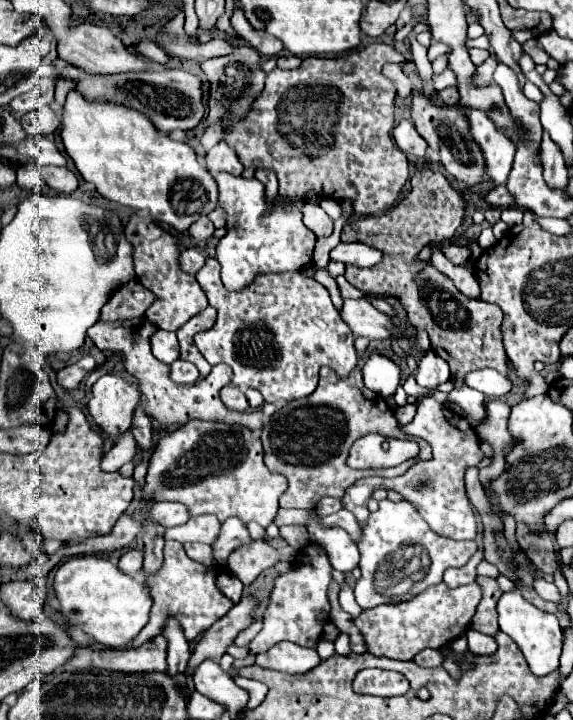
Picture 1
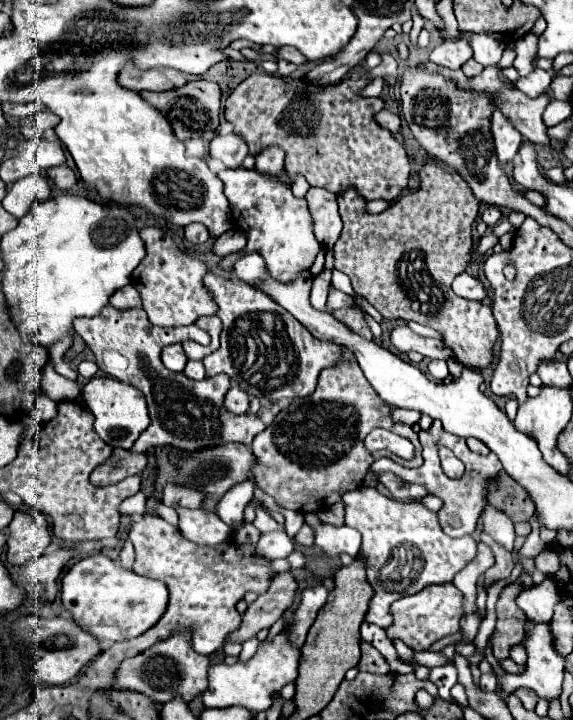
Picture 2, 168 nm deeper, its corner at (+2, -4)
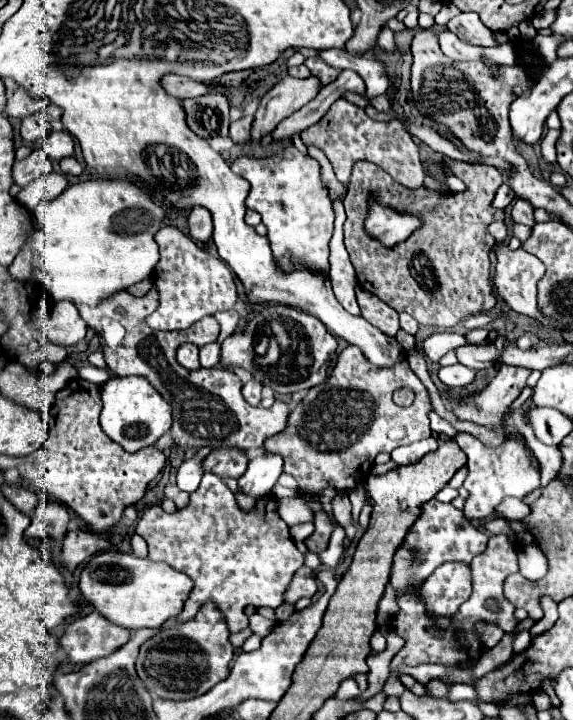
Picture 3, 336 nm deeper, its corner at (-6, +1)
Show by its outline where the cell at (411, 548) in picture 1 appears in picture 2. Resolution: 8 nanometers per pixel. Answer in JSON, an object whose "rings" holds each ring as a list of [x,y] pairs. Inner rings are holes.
{"rings":[[[357,488],[353,492],[345,492],[343,496],[345,504],[345,524],[359,530],[363,534],[363,544],[361,544],[361,554],[367,560],[367,578],[375,590],[375,596],[369,604],[367,612],[367,622],[387,628],[393,624],[393,614],[391,614],[391,604],[403,596],[417,594],[429,584],[443,584],[451,582],[453,576],[473,560],[477,552],[477,542],[471,536],[461,536],[461,538],[451,538],[447,536],[441,526],[439,518],[435,512],[425,508],[423,504],[401,504],[395,502],[383,494],[379,494],[375,488]]]}

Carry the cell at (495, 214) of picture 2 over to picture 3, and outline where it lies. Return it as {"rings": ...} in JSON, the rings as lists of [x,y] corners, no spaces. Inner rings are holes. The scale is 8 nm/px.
{"rings":[[[503,183],[503,185],[497,189],[497,193],[495,193],[493,207],[495,207],[495,209],[505,209],[505,207],[509,207],[509,205],[513,203],[513,199],[515,199],[513,191]]]}

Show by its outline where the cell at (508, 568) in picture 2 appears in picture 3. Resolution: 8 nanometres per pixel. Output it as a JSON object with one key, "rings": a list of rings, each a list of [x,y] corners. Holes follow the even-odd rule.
{"rings":[[[478,622],[476,624],[476,634],[479,639],[481,639],[481,643],[483,645],[487,645],[487,647],[493,647],[493,645],[497,645],[497,641],[501,639],[501,635],[503,635],[503,629],[499,629],[498,626]]]}

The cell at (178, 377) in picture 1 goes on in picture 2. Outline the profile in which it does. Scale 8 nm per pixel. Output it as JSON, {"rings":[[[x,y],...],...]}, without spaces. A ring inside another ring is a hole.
{"rings":[[[189,360],[187,362],[187,366],[185,366],[185,370],[183,370],[183,374],[187,376],[187,378],[193,378],[193,380],[203,380],[205,378],[205,368],[203,368],[203,362],[201,360]]]}

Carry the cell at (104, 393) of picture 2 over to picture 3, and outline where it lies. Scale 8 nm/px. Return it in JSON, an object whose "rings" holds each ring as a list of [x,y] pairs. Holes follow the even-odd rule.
{"rings":[[[111,377],[101,385],[101,427],[115,443],[123,445],[127,451],[137,451],[153,445],[161,435],[165,435],[173,423],[171,407],[161,399],[161,395],[151,387],[145,377]]]}

